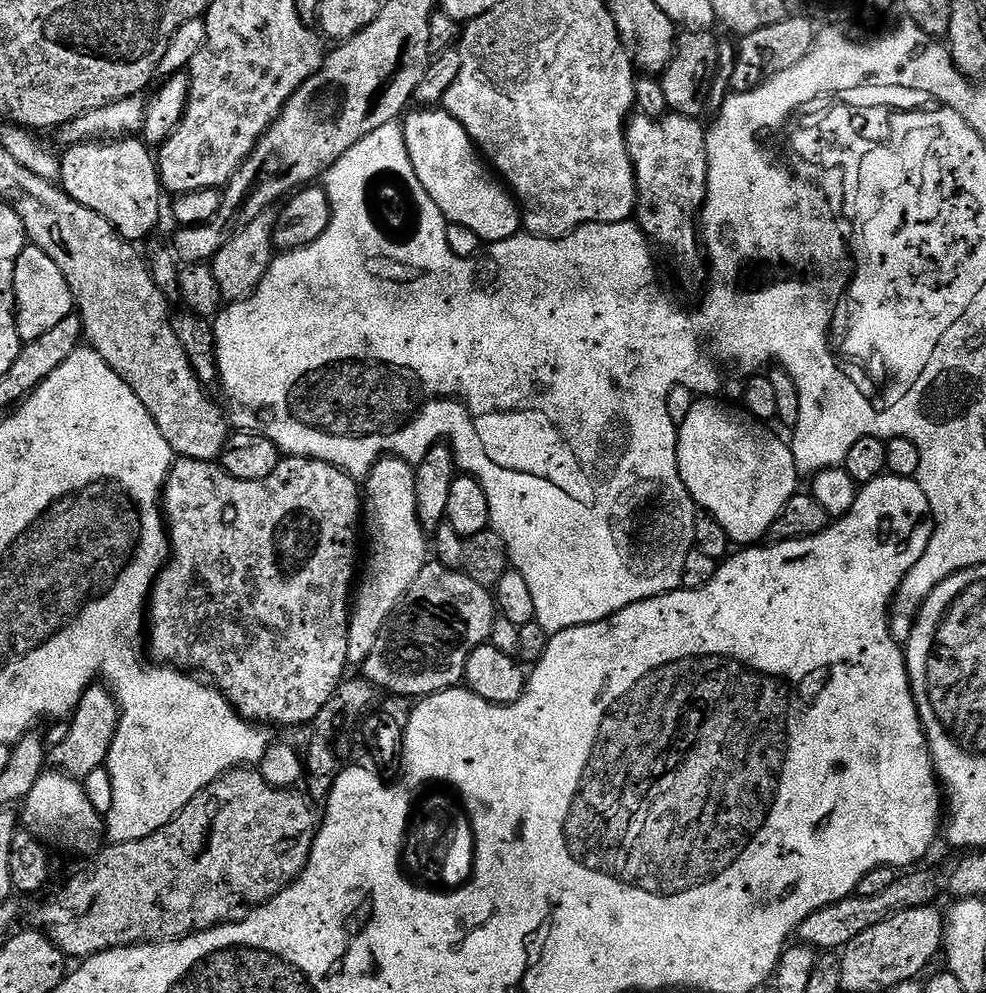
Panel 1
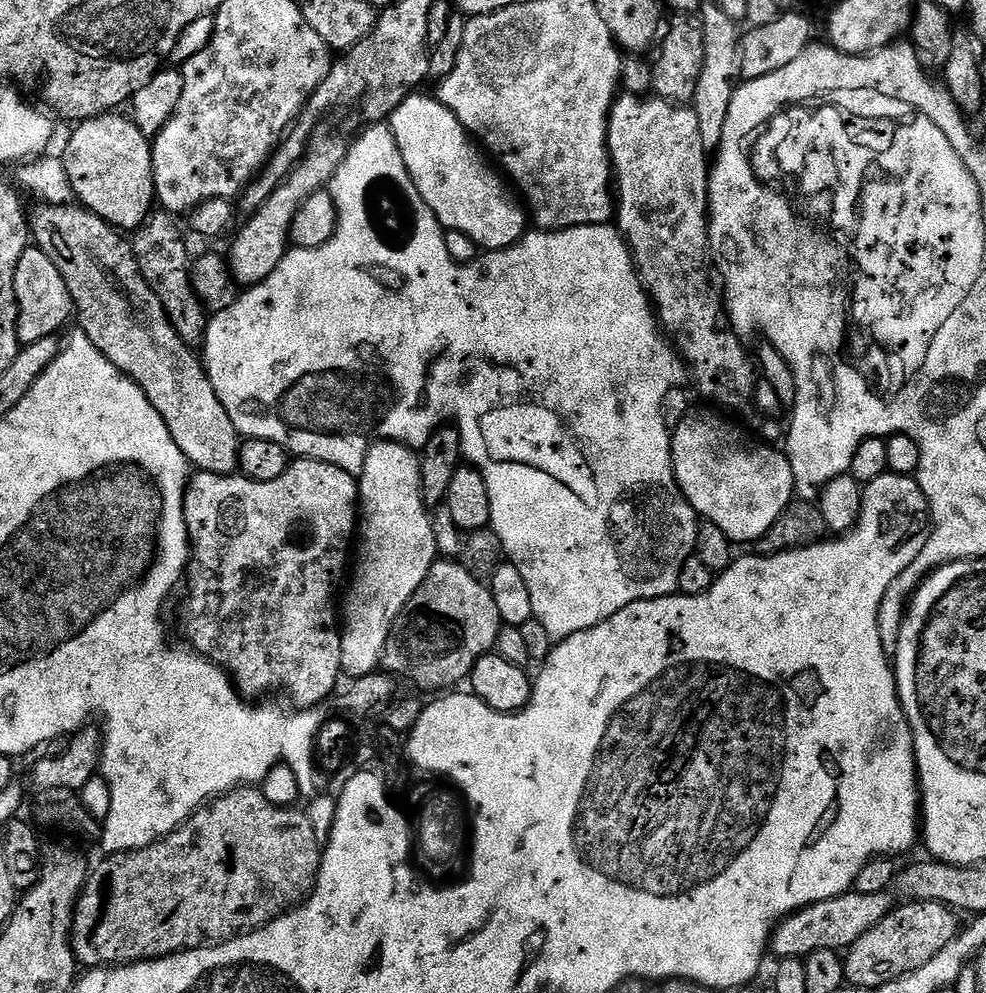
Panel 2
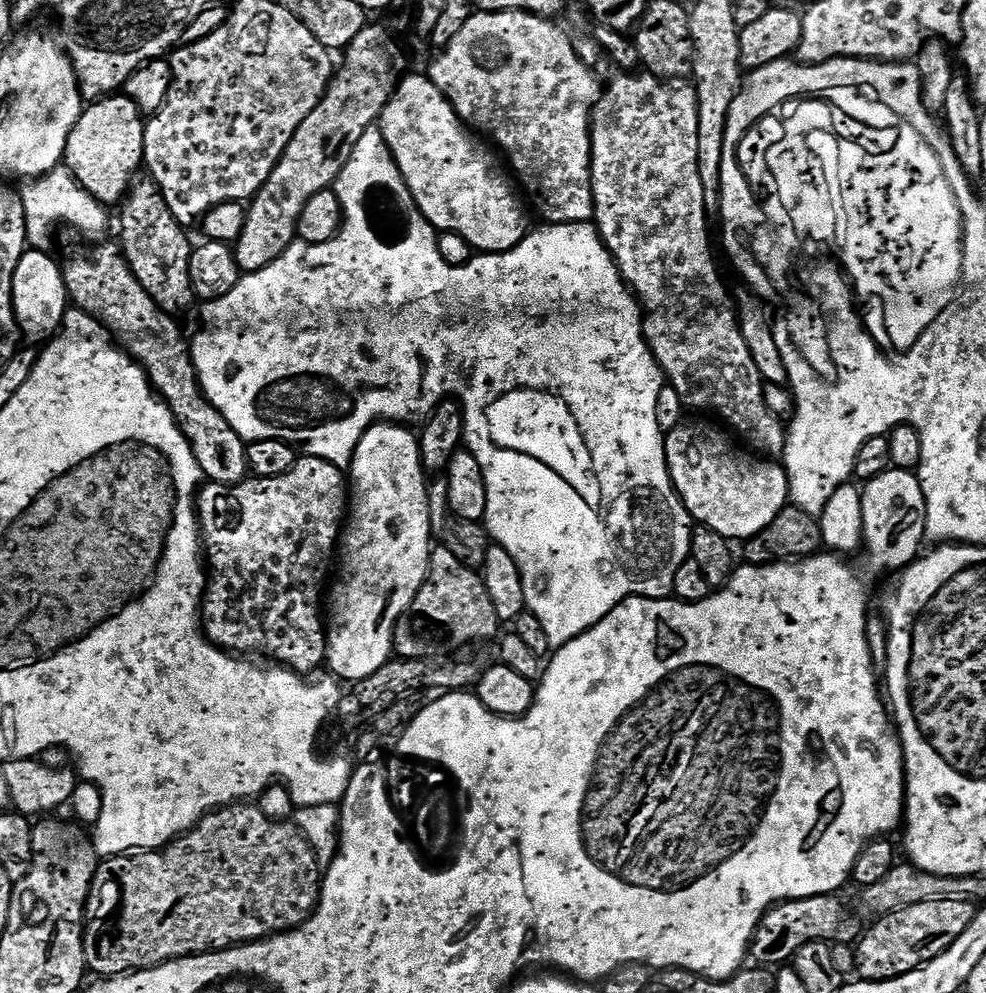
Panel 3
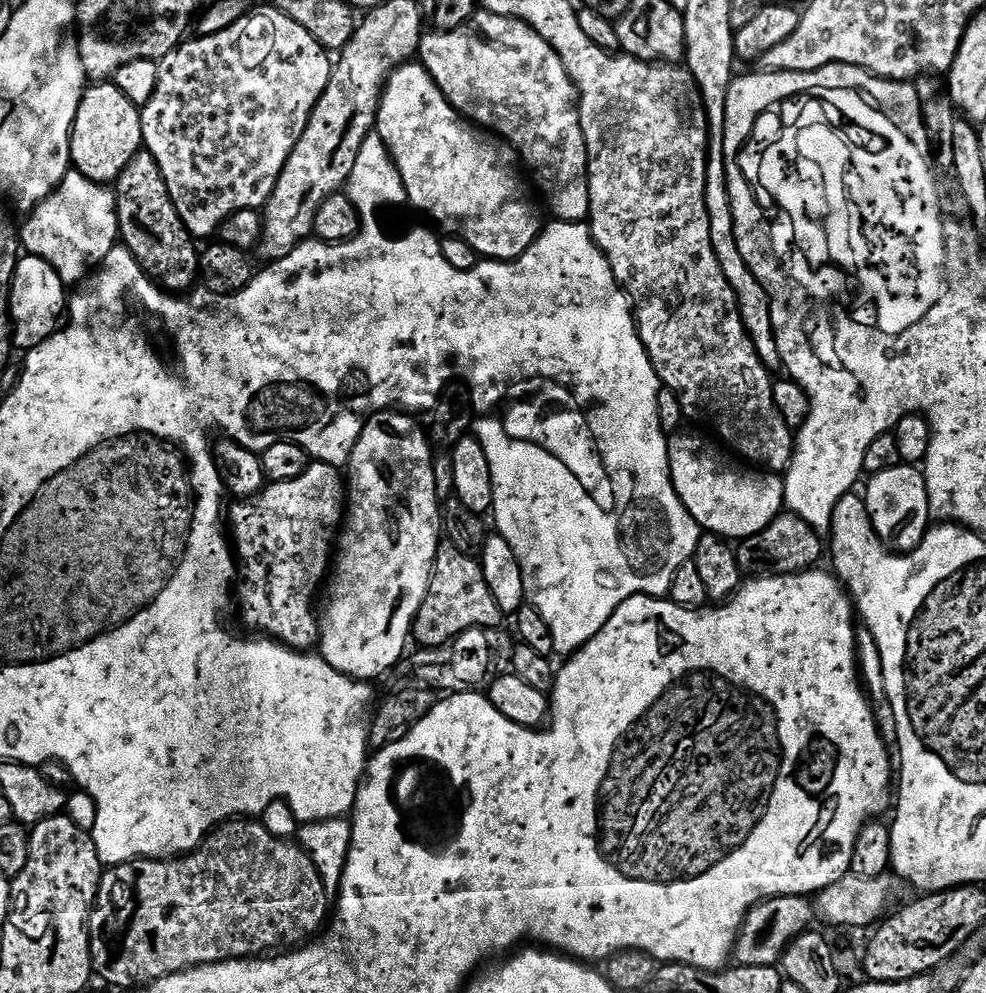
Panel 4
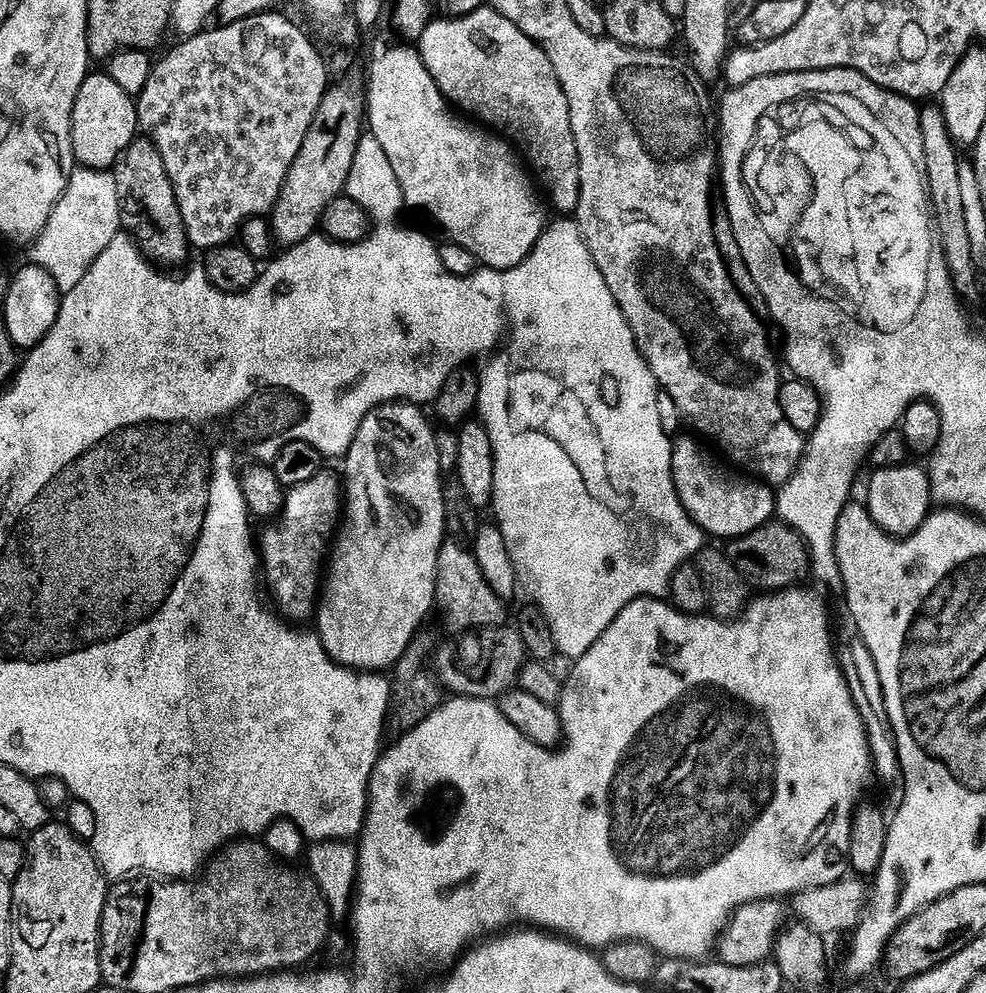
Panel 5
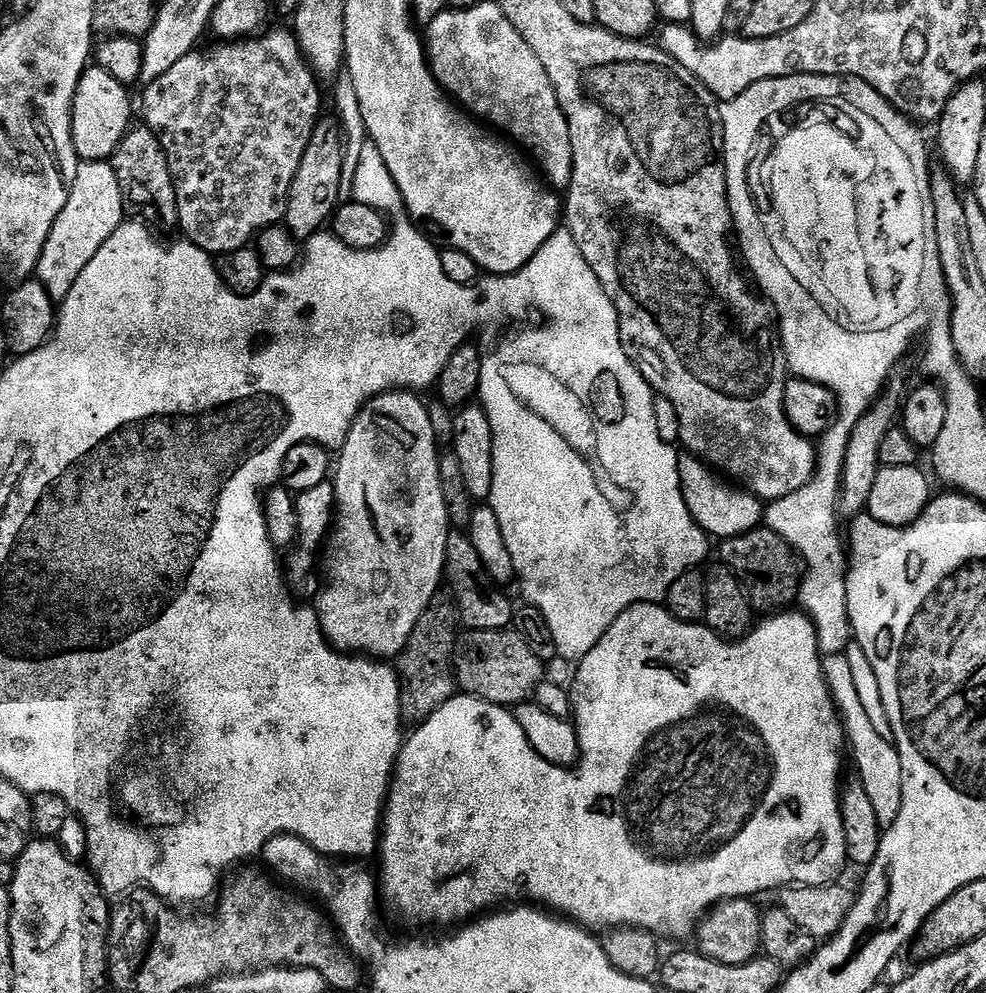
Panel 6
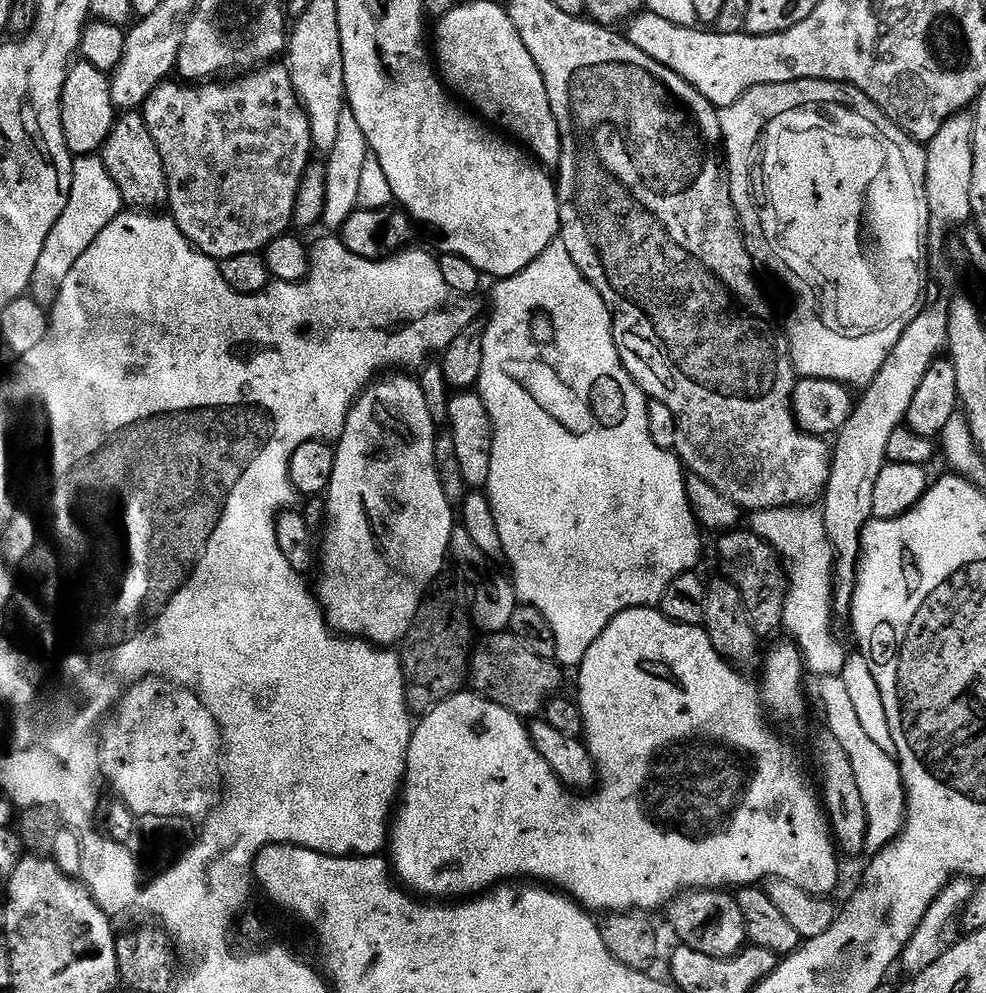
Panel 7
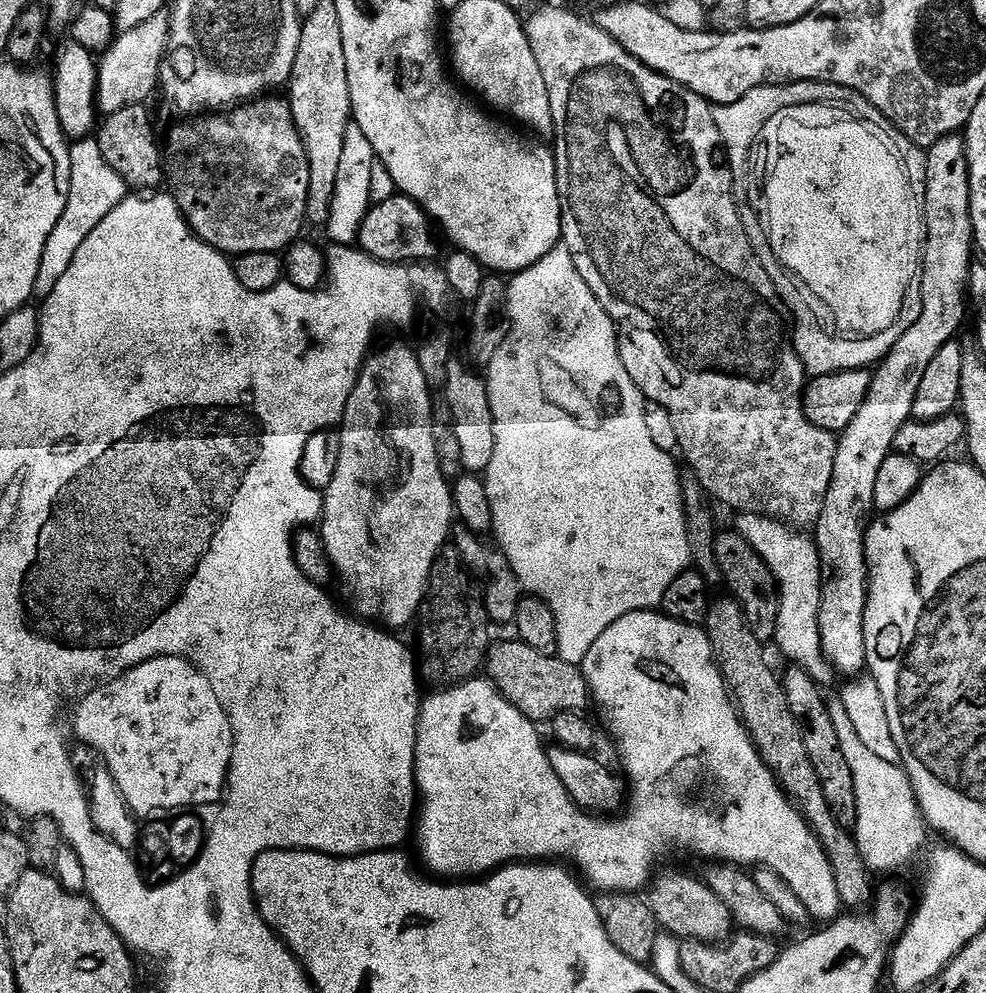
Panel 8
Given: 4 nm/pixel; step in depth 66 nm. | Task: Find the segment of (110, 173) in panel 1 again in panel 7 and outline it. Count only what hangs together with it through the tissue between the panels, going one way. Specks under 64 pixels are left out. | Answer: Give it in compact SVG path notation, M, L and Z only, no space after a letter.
M81 59L68 70L66 86L62 90L62 130L73 157L89 156L103 149L110 130L116 124L118 109L112 102L112 81L102 70Z

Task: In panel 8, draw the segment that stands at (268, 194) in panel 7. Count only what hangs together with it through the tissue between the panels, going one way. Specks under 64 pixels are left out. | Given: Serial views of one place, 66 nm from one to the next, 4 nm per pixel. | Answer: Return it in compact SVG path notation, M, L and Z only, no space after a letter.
M257 98L251 102L245 103L243 106L236 106L231 109L232 112L229 116L220 116L224 114L204 114L199 118L193 119L196 120L193 124L180 124L176 129L173 130L172 133L168 136L168 148L166 144L166 152L172 155L172 168L173 172L170 172L170 184L172 180L172 188L170 187L171 195L176 197L176 201L178 202L178 206L180 207L180 212L184 216L184 220L188 225L192 227L192 233L196 237L198 237L202 242L206 242L210 246L214 246L214 250L218 250L219 252L224 253L225 256L229 258L235 258L237 256L241 256L242 254L254 254L255 252L275 252L277 254L283 253L288 249L291 244L296 243L297 240L301 239L302 233L300 232L303 228L306 228L306 221L308 219L308 215L306 214L306 206L308 205L308 199L310 198L310 162L306 158L306 146L302 142L302 138L298 134L298 126L294 122L294 118L292 117L292 107L288 105L287 99L280 98L280 100L272 100L276 98Z

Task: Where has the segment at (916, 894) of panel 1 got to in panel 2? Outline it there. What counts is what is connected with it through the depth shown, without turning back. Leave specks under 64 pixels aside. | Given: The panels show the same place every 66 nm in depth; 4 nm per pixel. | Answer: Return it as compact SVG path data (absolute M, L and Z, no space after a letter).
M849 890L841 896L814 902L790 913L776 925L770 941L771 955L776 955L776 958L806 958L814 954L814 950L843 953L850 946L854 946L854 942L858 942L858 938L862 938L866 930L874 930L874 926L878 926L882 918L892 913L893 907L894 896L891 891L858 894L855 890Z

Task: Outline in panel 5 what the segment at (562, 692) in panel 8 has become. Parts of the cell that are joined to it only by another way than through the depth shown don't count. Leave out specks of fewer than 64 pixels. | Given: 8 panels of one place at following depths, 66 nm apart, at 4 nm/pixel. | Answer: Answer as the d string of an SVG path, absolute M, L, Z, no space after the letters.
M515 627L478 628L453 640L453 644L439 647L434 654L434 671L453 697L496 702L517 687L529 654Z

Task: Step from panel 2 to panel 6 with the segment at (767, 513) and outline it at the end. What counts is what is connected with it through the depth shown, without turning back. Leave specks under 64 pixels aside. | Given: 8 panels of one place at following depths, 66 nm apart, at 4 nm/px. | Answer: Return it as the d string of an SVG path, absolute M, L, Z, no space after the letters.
M684 454L679 459L681 492L684 495L686 506L689 507L690 514L698 522L698 526L703 532L708 533L709 537L740 536L744 532L761 527L765 519L765 505L760 499L743 487L733 486L694 455Z

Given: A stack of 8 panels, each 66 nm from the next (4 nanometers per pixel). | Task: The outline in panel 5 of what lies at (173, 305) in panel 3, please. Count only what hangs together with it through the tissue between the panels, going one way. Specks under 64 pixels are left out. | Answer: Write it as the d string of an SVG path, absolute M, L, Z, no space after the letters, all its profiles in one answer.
M137 138L120 156L116 163L114 175L117 182L118 202L121 210L120 227L135 240L140 253L161 269L171 269L171 264L180 264L190 253L186 226L182 222L182 210L178 210L178 198L174 194L174 186L170 182L170 174L166 174L166 162L162 162L162 154L158 154L158 146L147 138Z

